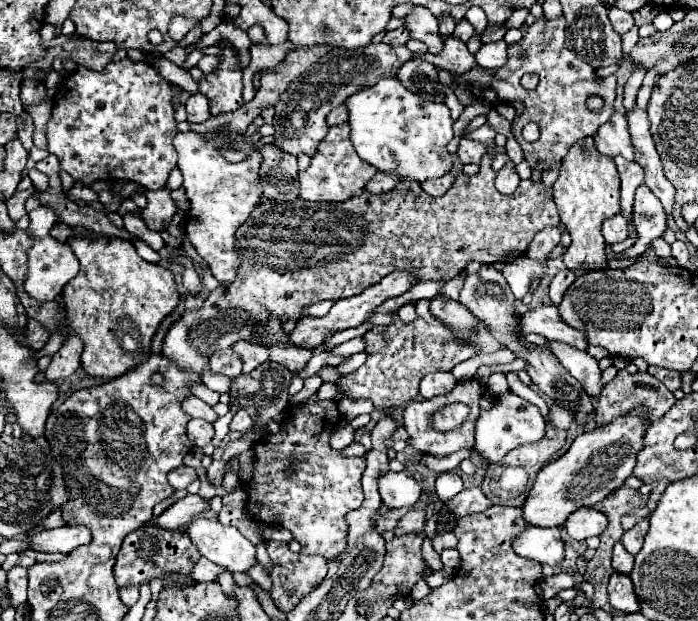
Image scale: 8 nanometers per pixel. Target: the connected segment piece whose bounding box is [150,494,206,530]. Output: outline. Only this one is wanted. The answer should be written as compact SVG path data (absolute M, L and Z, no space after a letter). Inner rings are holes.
M188 494L186 498L174 502L170 508L166 508L158 518L152 518L150 524L164 528L164 530L180 530L188 522L192 522L196 516L200 516L206 510L206 502L198 494Z

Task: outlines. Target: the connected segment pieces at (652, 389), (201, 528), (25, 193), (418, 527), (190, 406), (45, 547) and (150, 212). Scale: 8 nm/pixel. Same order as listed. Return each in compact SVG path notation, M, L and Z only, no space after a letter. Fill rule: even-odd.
M624 368L616 374L616 378L610 384L606 384L602 388L602 394L600 394L598 404L596 404L596 422L598 422L598 426L604 426L608 420L618 418L620 414L626 414L632 408L648 408L648 422L654 422L656 418L666 414L674 402L676 402L674 394L670 390L666 390L666 386L658 378L650 376L648 372L630 374Z
M196 518L188 526L188 536L200 554L228 572L248 572L256 564L256 548L234 526L224 526L216 518Z
M32 186L32 188L28 188L28 190L22 190L22 192L16 192L8 202L6 202L6 206L8 206L8 212L10 212L10 216L14 218L14 222L18 222L24 214L26 214L26 210L24 210L24 204L26 204L26 200L32 196L32 192L34 192L36 188Z
M424 490L420 500L416 502L414 510L406 512L402 520L396 524L394 534L408 534L408 532L424 532L424 518L426 518L426 508L430 504L430 494Z
M188 396L188 400L182 402L182 408L184 408L184 412L190 414L192 418L202 418L202 420L206 420L206 422L210 422L210 424L214 424L216 418L218 418L218 414L212 410L212 406L208 406L206 402L202 402L202 400L196 398L196 396Z
M62 526L62 528L38 532L38 534L28 536L28 538L32 542L32 548L36 548L38 552L68 554L82 544L90 544L92 532L86 526Z
M164 188L158 192L146 192L146 198L148 198L148 204L142 210L146 226L156 232L166 230L176 214L176 204L170 198L170 190Z

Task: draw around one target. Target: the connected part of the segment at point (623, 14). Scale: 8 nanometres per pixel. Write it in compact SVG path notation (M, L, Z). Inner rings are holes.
M612 6L608 12L610 12L610 14L608 14L608 16L610 16L610 22L612 22L612 26L614 26L614 30L616 30L618 34L626 34L626 32L634 26L634 18L632 18L630 12L620 10L620 8L616 8L616 6Z

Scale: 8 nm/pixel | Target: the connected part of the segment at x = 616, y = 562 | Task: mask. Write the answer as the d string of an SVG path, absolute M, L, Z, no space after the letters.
M616 542L614 544L614 556L612 556L612 568L614 568L614 572L618 572L618 574L630 574L632 566L634 566L634 556L628 554L620 542Z

